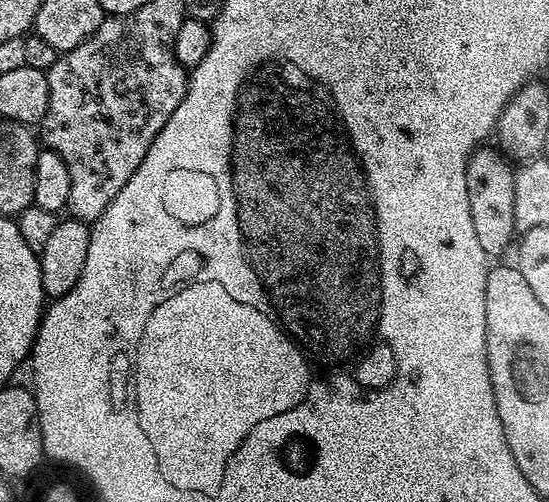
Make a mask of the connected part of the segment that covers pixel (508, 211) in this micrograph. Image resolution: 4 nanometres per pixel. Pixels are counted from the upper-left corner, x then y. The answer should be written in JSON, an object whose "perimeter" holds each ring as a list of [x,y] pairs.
{"perimeter":[[[481,146],[472,153],[466,166],[466,190],[470,198],[470,218],[474,218],[474,230],[478,233],[478,243],[490,258],[500,256],[512,240],[512,232],[517,231],[514,218],[514,178],[513,165],[503,151],[495,147]]]}

